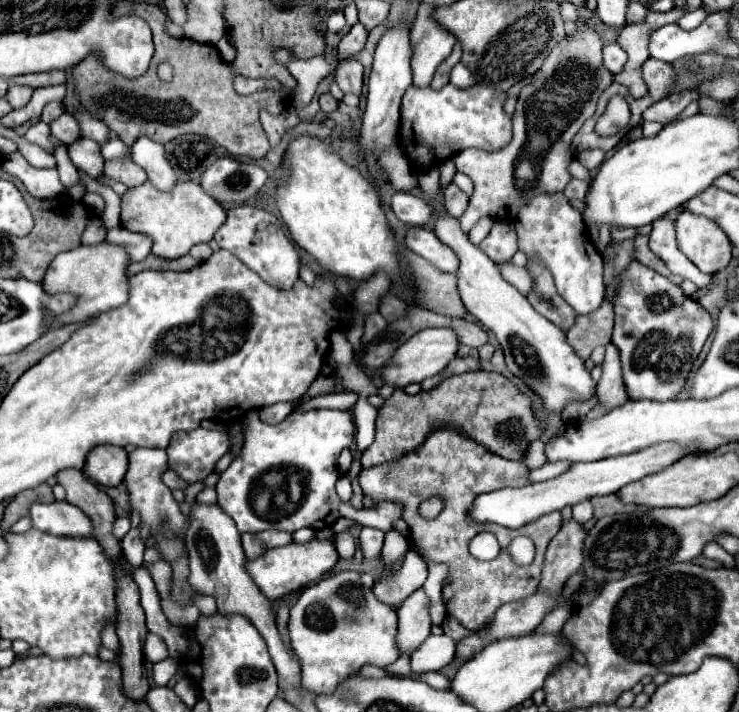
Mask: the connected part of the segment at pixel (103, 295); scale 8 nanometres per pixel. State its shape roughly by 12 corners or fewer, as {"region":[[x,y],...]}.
{"region":[[108,241],[50,263],[48,293],[76,293],[52,327],[128,301],[128,253]]}

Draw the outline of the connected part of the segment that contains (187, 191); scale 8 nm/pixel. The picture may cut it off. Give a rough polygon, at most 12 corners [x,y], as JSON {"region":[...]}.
{"region":[[194,181],[122,197],[122,225],[178,259],[210,243],[226,209]]}

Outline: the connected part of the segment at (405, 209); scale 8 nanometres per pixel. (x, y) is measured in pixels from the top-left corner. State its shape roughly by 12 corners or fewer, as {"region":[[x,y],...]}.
{"region":[[406,191],[392,197],[392,211],[402,223],[424,227],[432,205]]}

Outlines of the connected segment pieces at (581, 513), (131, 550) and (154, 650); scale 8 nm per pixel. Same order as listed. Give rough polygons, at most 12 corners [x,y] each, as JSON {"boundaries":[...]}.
{"boundaries":[[[592,503],[572,507],[572,519],[586,523],[592,517]],[[130,529],[120,541],[126,561],[144,563],[144,541],[138,529]],[[148,633],[144,655],[158,663],[166,659],[168,647],[160,635]]]}

